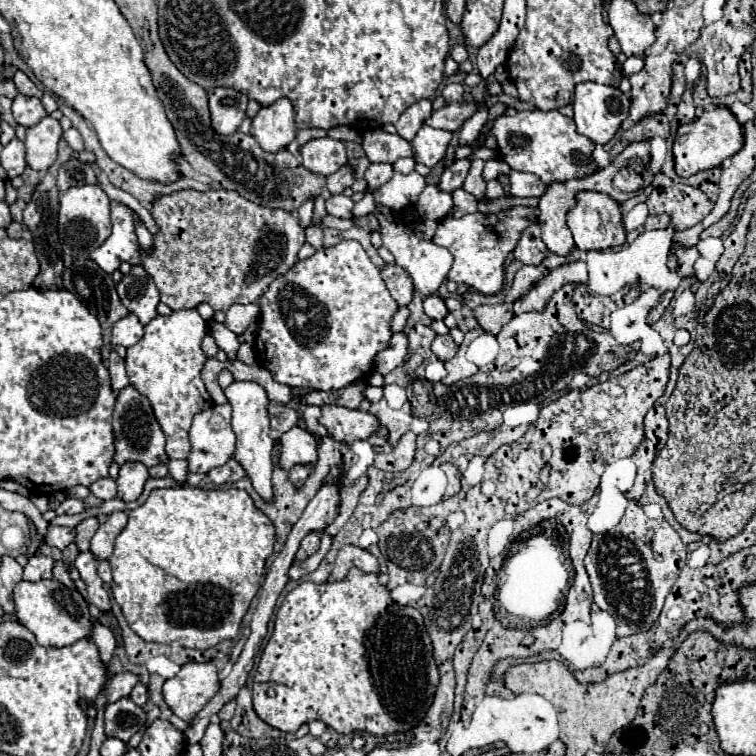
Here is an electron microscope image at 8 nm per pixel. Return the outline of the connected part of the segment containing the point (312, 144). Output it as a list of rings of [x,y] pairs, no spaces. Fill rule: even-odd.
[[[323,137],[323,139],[311,139],[301,147],[301,157],[303,157],[303,167],[321,173],[321,175],[331,175],[337,169],[341,169],[347,163],[347,153],[345,145],[337,139]]]

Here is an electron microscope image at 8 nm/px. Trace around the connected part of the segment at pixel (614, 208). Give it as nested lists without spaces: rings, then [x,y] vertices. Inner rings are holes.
[[[581,191],[575,197],[575,207],[567,213],[567,227],[573,233],[575,245],[581,251],[611,249],[625,243],[625,227],[621,219],[621,207],[615,199],[597,191]]]

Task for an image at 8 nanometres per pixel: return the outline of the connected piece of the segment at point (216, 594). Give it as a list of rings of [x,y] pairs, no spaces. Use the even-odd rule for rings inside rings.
[[[175,487],[175,489],[153,489],[149,499],[129,511],[129,523],[127,527],[119,533],[119,537],[115,539],[115,553],[109,559],[112,569],[111,591],[115,601],[119,603],[129,627],[145,641],[153,641],[153,643],[173,643],[177,641],[183,647],[191,647],[191,649],[209,649],[221,641],[233,639],[239,633],[241,627],[241,619],[249,609],[251,599],[257,595],[259,587],[261,587],[261,577],[265,573],[265,561],[269,559],[269,555],[273,553],[273,543],[275,543],[275,529],[273,523],[269,521],[269,517],[265,517],[265,513],[261,513],[261,509],[257,509],[257,505],[253,503],[253,499],[249,497],[247,491],[241,489],[199,489],[199,487]]]

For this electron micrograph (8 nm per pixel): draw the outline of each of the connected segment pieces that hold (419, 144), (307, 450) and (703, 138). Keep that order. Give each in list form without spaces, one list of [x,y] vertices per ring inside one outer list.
[[[423,125],[417,131],[415,139],[411,141],[411,145],[415,149],[415,161],[423,163],[427,167],[435,167],[445,157],[451,137],[453,137],[451,131]]]
[[[293,427],[283,433],[281,441],[281,467],[291,469],[293,465],[315,465],[317,463],[317,443],[313,435]]]
[[[715,107],[705,111],[701,117],[693,119],[689,125],[681,125],[677,129],[673,141],[673,157],[675,157],[675,173],[679,177],[691,177],[699,171],[707,171],[719,167],[725,159],[735,155],[743,147],[743,131],[737,123],[735,115],[727,107]]]

